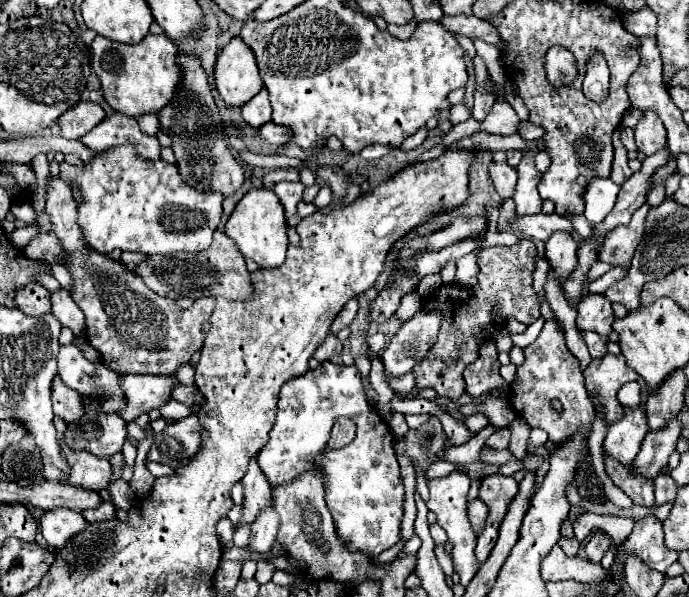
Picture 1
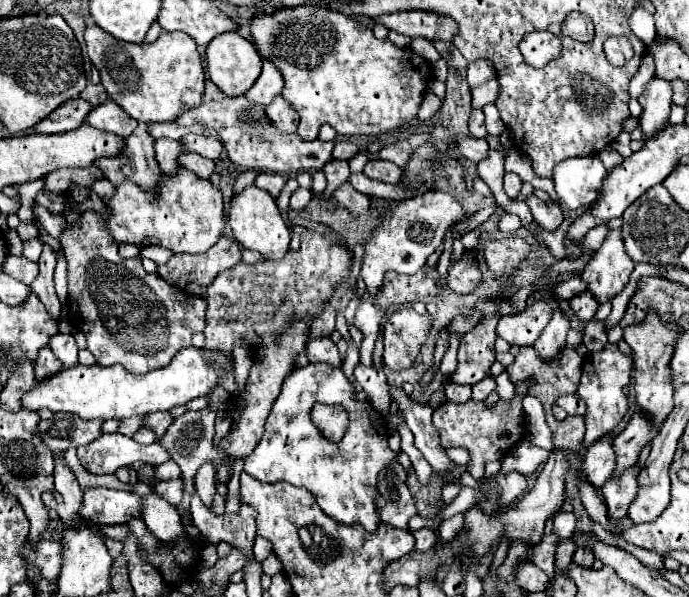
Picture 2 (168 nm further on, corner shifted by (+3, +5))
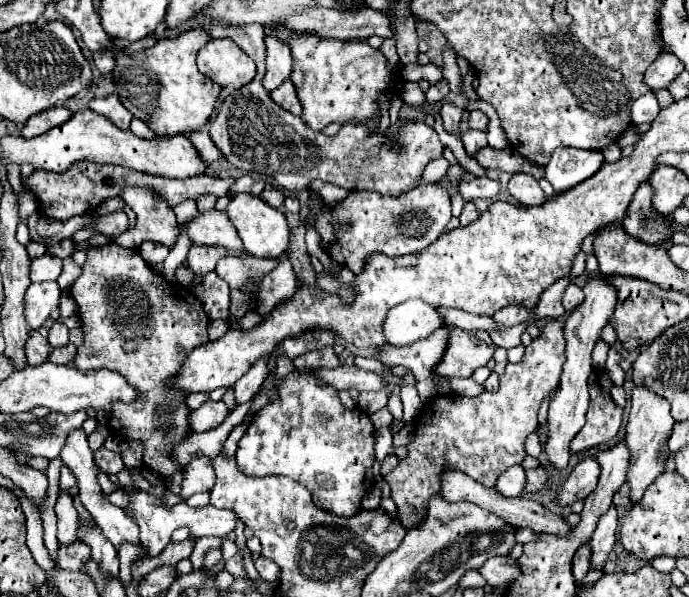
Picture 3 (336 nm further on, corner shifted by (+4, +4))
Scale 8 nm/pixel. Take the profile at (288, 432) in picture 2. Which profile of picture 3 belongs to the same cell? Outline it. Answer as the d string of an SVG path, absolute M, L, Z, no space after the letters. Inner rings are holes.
M292 370L278 382L278 398L270 400L238 442L236 462L248 476L288 476L308 488L318 508L336 516L356 516L366 482L372 482L374 426L360 408L344 408L338 390L316 378L316 370Z

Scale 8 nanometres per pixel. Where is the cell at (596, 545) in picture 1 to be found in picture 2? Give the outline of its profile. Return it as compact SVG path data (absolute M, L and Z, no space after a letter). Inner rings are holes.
M577 547L575 555L573 555L573 561L575 561L579 567L591 567L593 561L595 561L595 557L593 557L591 551L587 551L587 549L583 549L583 547Z

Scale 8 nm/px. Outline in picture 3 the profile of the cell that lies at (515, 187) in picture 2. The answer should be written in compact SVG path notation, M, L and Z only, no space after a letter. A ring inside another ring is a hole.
M476 178L470 184L460 184L460 194L464 196L464 200L492 198L498 192L500 192L500 184L496 180L490 180L490 178Z

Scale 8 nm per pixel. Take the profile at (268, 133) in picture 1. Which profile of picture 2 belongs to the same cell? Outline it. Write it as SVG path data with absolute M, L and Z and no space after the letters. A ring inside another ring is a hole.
M277 95L273 99L273 103L269 103L267 107L267 115L269 119L285 133L295 133L297 131L297 123L299 123L299 115L297 111L293 109L293 105L283 97L283 95Z

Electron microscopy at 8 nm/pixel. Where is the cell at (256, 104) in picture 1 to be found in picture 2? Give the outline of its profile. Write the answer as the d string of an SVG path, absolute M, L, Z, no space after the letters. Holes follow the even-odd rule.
M263 59L263 71L261 71L259 79L255 81L255 85L247 91L247 97L257 105L269 105L273 101L273 97L277 93L281 93L281 87L283 87L281 71L277 71L277 67L273 67L273 63Z

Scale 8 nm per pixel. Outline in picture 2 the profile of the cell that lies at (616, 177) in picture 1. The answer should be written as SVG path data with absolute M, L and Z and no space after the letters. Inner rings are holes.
M607 147L603 153L599 153L599 157L607 169L613 169L615 165L619 165L623 161L623 157L613 147Z

